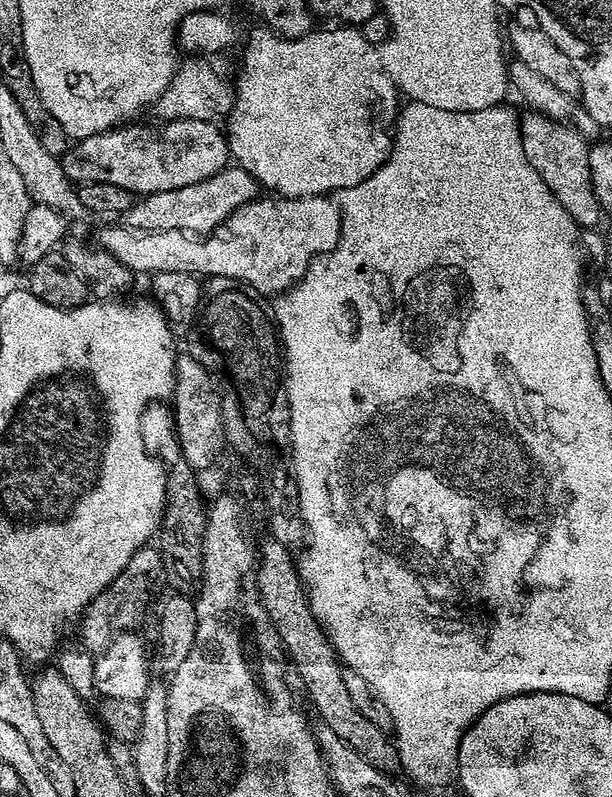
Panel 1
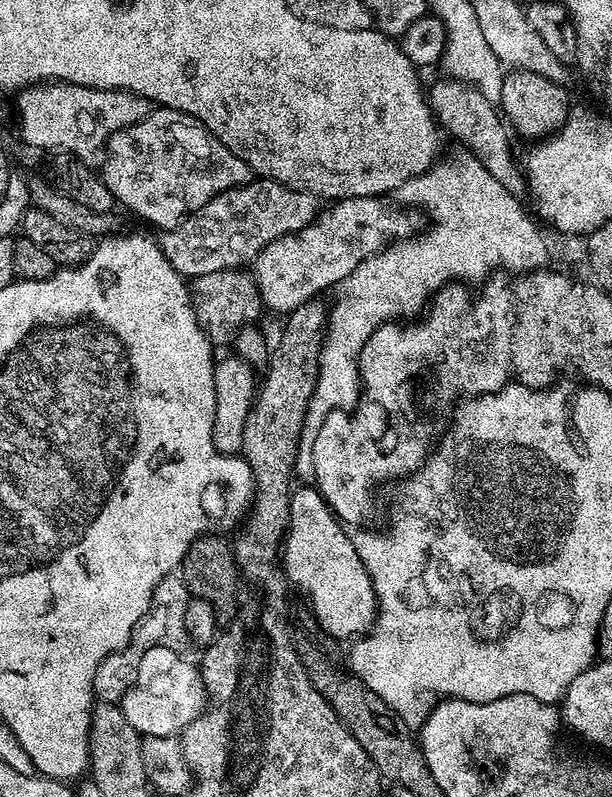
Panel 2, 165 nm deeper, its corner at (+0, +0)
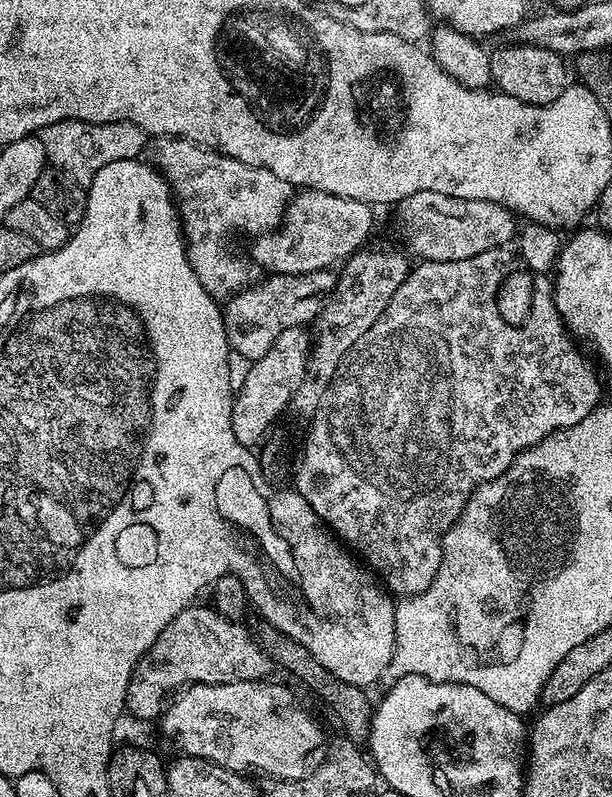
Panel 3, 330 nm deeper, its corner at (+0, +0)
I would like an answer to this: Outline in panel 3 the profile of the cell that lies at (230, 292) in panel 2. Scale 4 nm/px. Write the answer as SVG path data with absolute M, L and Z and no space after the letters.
M323 268L314 270L310 274L298 274L297 276L294 274L268 274L265 277L261 284L253 283L237 292L235 296L231 296L222 308L224 329L228 335L228 347L231 351L242 354L249 362L262 358L262 354L266 354L266 350L270 350L270 346L274 346L274 338L278 338L278 334L282 334L282 330L308 326L315 321L322 306L327 302L329 294L334 290L337 273Z

